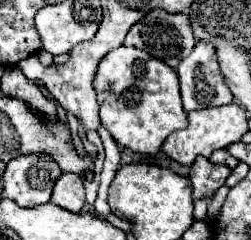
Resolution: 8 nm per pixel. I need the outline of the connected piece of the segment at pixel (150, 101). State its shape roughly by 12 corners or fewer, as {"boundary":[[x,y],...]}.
{"boundary":[[111,50],[95,88],[123,148],[157,154],[187,128],[175,70]]}

